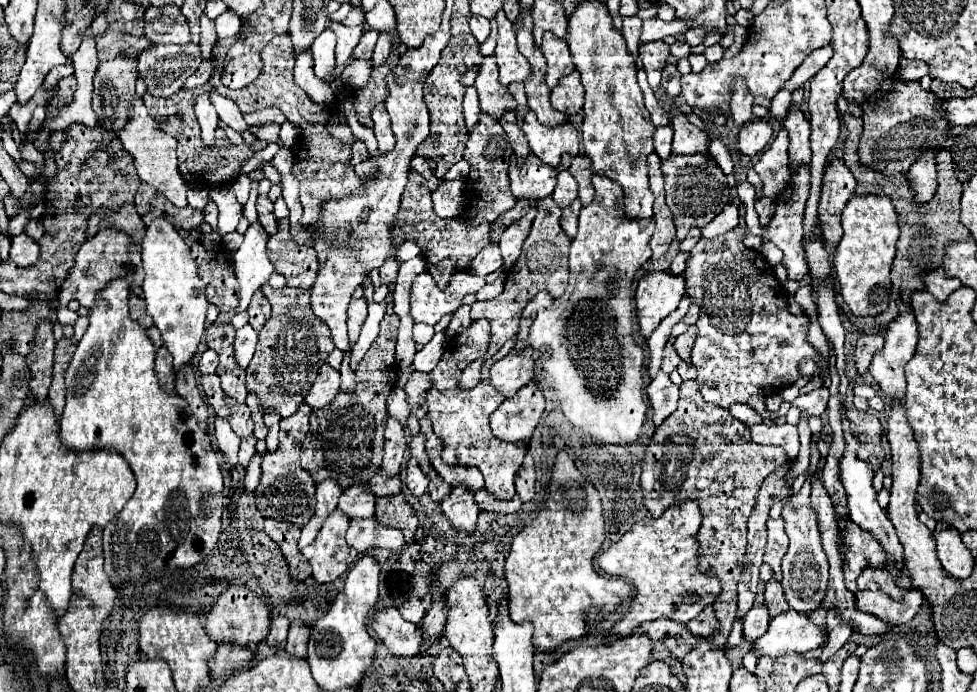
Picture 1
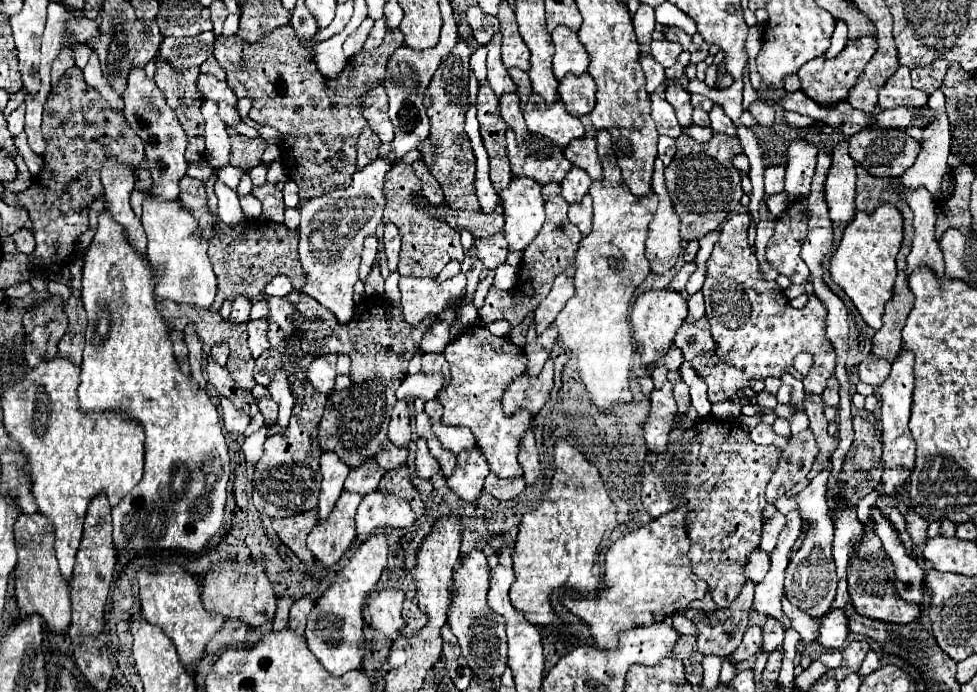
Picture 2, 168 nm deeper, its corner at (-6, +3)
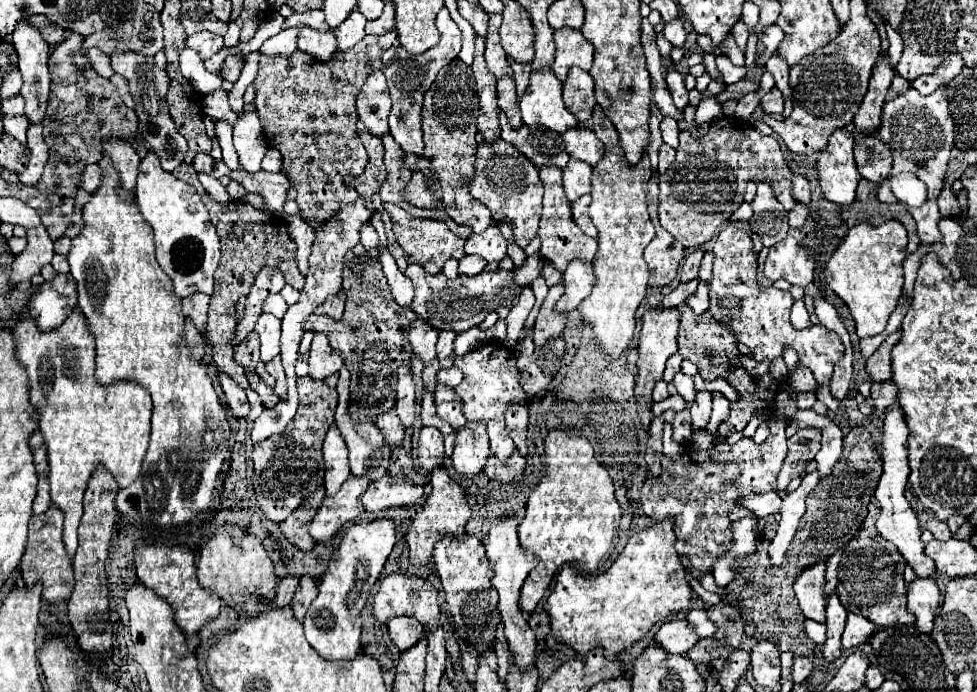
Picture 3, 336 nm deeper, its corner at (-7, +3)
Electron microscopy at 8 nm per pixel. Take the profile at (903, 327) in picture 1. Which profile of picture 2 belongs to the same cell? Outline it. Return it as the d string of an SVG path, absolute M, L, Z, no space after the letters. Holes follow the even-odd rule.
M900 351L898 359L892 363L890 377L878 387L880 395L880 421L882 421L882 463L884 463L884 473L882 473L882 493L888 497L896 497L902 493L902 487L906 479L910 477L914 469L914 449L916 443L912 439L912 433L908 429L908 419L910 419L910 403L912 403L912 389L914 389L914 355Z

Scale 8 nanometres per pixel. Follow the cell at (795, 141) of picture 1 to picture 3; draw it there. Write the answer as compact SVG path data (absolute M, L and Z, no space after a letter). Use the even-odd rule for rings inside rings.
M795 175L793 177L793 199L799 203L809 203L811 201L811 191L809 191L809 181L805 175Z

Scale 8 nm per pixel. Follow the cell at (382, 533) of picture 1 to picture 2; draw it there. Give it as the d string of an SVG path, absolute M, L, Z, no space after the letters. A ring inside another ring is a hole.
M374 491L372 495L364 495L362 503L358 505L356 533L358 535L370 535L376 527L410 527L414 523L414 519L416 519L416 515L414 515L410 501L406 501L398 495L392 495L392 493Z

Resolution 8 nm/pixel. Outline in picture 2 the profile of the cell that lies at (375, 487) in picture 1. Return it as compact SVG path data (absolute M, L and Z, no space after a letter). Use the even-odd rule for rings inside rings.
M384 441L384 447L380 447L376 461L384 471L398 469L406 463L408 459L408 449L406 447L396 447L392 441Z

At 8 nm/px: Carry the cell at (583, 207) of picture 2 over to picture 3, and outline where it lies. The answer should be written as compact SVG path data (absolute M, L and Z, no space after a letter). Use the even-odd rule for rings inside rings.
M583 195L581 199L577 199L573 203L573 219L577 223L577 227L589 235L589 237L597 237L597 229L595 225L591 223L591 217L589 217L589 203L591 203L591 195Z

